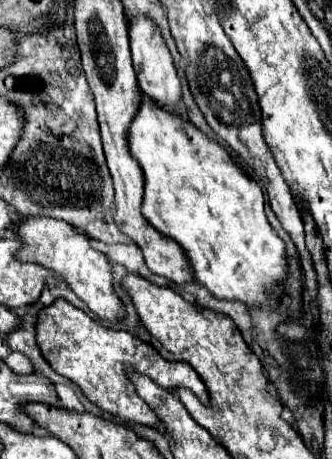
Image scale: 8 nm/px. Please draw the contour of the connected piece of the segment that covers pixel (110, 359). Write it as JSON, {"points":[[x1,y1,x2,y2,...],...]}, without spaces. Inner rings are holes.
{"points":[[56,298,50,306,44,306,38,312,36,322,36,344,40,346,40,352,48,360,48,364,64,378,72,380,80,386,82,394,94,402,104,412,132,422,132,424,144,424,158,428,156,414,136,396,134,386,124,374,124,364,130,364,136,372,150,376,158,386,166,390,176,390,178,386,190,388,200,402,208,402,208,392,200,376,194,372,194,368,188,362,168,362,164,360,150,344,142,342,140,338,122,332,106,328,104,324,94,322,86,312,76,310,72,304,68,304,64,298]]}

